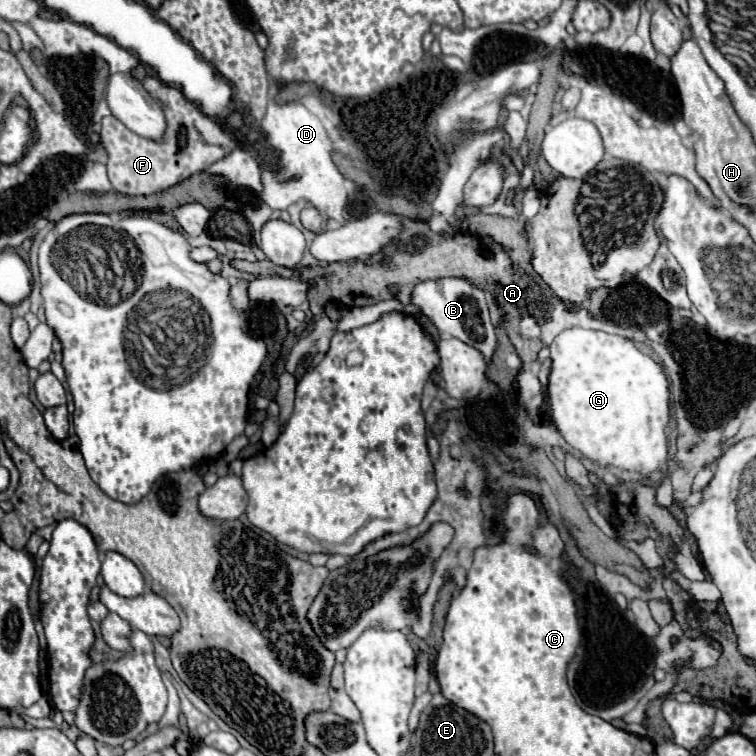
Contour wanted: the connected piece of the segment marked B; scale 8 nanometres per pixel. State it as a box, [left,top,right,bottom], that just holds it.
[411,278,497,364]

